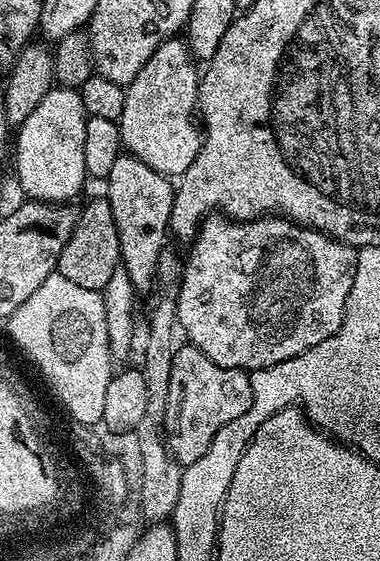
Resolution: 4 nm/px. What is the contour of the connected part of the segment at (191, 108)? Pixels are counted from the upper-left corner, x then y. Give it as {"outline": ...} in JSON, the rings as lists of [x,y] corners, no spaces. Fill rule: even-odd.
{"outline":[[[183,37],[168,38],[142,64],[142,72],[125,89],[120,144],[142,164],[165,176],[179,176],[194,164],[202,141],[198,129],[198,66]],[[193,114],[193,115],[192,115]],[[173,174],[173,175],[172,175]]]}

